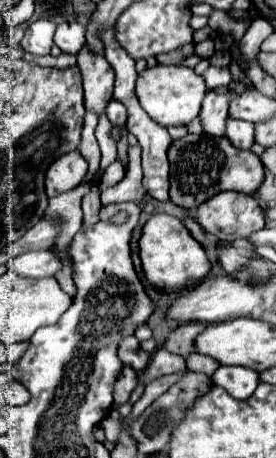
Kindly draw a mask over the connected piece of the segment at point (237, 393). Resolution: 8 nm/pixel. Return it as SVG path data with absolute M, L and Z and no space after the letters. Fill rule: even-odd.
M219 367L213 373L213 383L223 387L235 399L249 399L259 385L259 373L245 367Z

